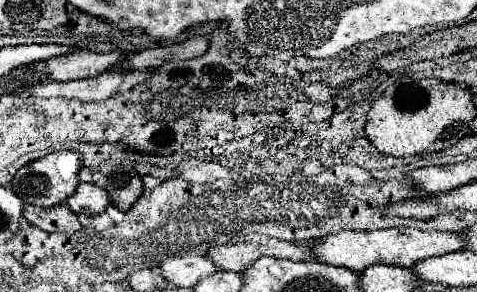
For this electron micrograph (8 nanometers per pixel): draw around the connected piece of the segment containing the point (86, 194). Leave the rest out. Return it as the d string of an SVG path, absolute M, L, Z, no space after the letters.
M80 184L76 192L66 200L66 204L76 212L76 214L86 214L94 216L100 214L108 204L108 192L96 184Z

